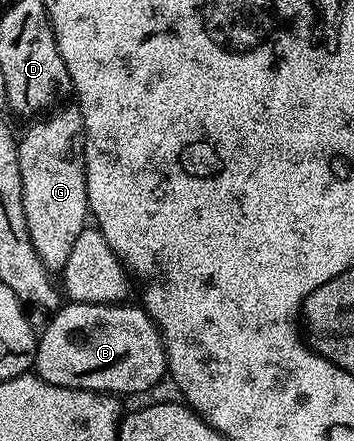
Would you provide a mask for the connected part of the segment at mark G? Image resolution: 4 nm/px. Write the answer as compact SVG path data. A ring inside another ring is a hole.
M77 105L65 106L51 109L45 116L31 121L34 123L20 134L18 142L22 203L28 236L32 240L32 248L36 248L40 260L51 272L60 272L64 268L80 232L87 229L91 217L86 191L82 114Z

